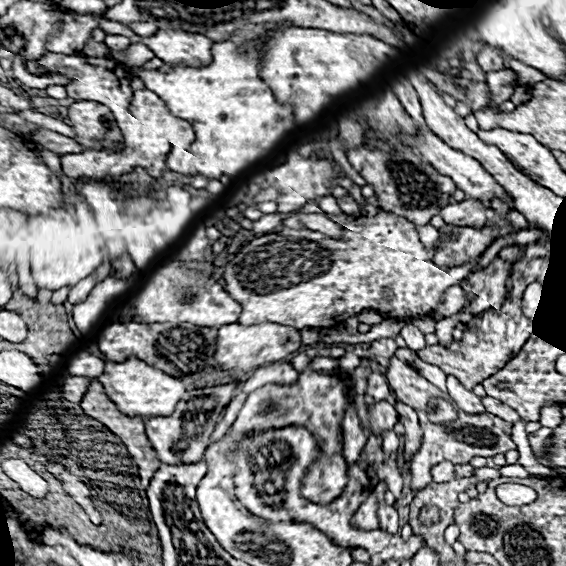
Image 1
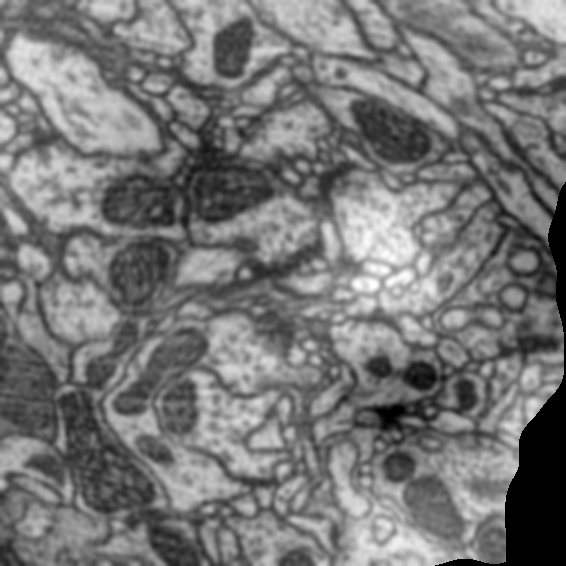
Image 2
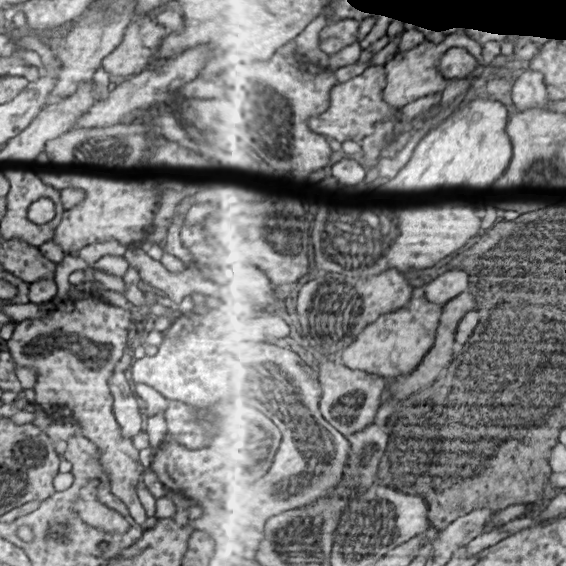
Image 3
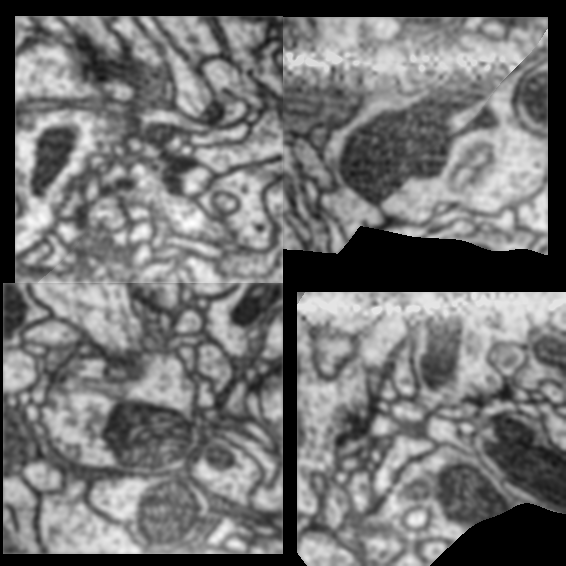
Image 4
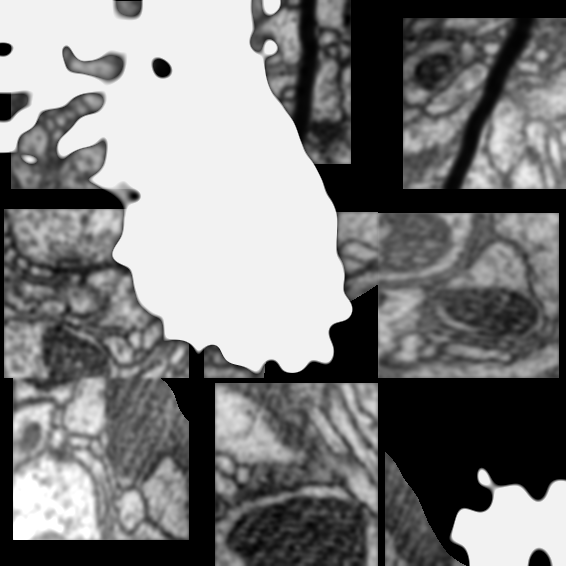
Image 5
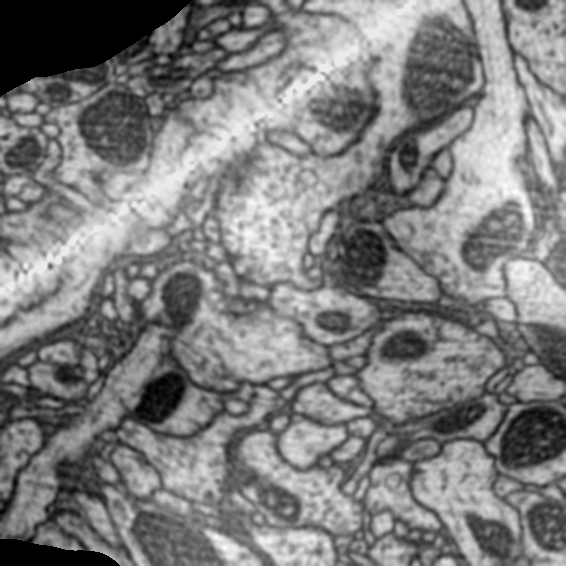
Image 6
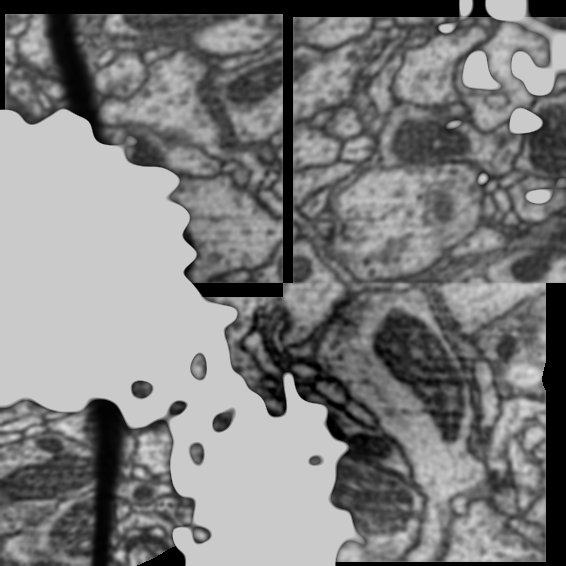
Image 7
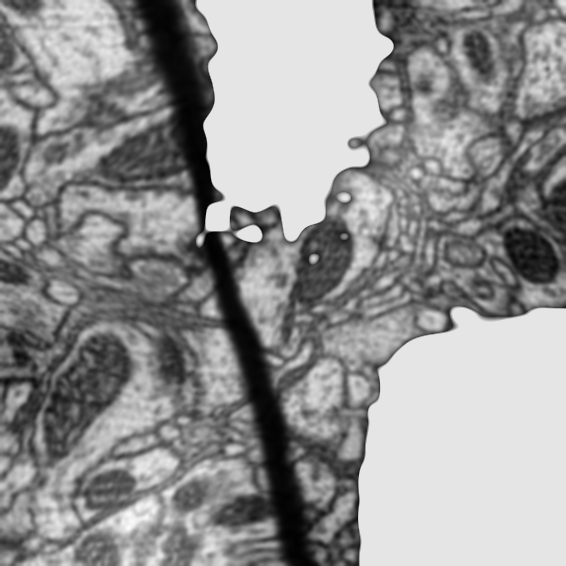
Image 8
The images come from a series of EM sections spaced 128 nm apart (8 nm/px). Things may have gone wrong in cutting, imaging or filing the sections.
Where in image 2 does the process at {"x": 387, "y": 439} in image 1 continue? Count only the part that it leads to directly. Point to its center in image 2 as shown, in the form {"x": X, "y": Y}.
{"x": 297, "y": 356}

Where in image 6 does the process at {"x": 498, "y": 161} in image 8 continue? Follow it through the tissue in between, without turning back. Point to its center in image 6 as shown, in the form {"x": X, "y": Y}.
{"x": 66, "y": 382}

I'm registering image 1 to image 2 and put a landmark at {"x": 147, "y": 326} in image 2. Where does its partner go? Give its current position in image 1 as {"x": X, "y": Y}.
{"x": 220, "y": 402}

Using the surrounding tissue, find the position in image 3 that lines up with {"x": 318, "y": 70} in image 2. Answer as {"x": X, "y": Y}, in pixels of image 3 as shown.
{"x": 176, "y": 103}

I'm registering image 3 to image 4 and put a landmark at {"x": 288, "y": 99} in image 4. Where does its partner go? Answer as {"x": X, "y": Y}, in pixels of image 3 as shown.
{"x": 467, "y": 468}

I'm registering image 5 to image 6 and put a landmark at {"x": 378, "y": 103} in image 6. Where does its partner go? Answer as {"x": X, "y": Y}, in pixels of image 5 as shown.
{"x": 231, "y": 561}

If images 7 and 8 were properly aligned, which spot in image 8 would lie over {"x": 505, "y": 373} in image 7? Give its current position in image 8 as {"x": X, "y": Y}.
{"x": 18, "y": 371}

